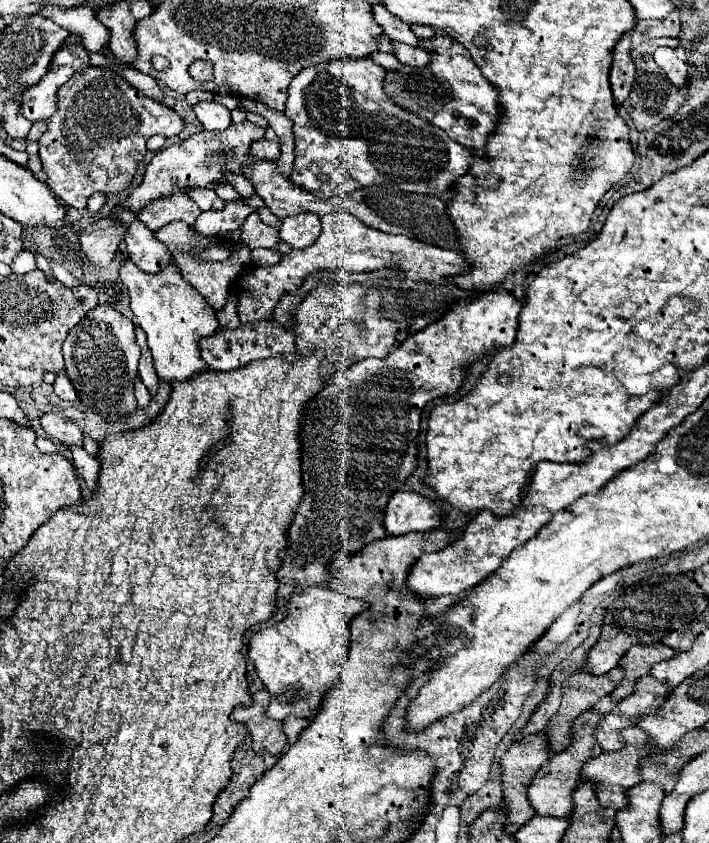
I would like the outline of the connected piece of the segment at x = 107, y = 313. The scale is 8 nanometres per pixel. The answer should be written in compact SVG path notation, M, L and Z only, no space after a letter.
M107 304L91 310L81 324L71 328L63 342L65 374L75 386L79 400L109 424L125 422L137 408L133 386L139 378L139 354L133 322Z

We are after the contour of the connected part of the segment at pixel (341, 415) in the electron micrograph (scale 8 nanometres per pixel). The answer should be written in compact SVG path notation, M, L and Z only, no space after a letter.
M485 292L477 298L467 298L453 304L453 309L447 310L447 316L441 318L439 322L429 324L425 330L407 336L407 340L389 356L385 358L365 358L361 362L357 362L351 370L347 372L339 372L335 376L323 378L325 386L305 404L303 410L303 418L301 418L301 432L299 432L299 440L301 440L301 472L303 472L303 498L295 510L293 522L287 528L287 548L285 554L281 554L281 568L277 572L277 580L281 584L289 584L289 586L319 586L331 580L329 576L329 566L335 558L339 556L353 556L355 552L361 552L367 544L371 544L373 540L381 540L383 536L387 536L387 530L383 526L383 512L387 508L389 498L405 484L405 480L415 472L417 468L417 436L419 436L419 420L421 420L421 412L423 408L435 400L435 398L443 398L443 396L453 396L459 392L459 388L465 384L465 378L469 374L471 364L483 360L485 354L491 354L499 348L507 348L513 344L515 336L517 336L517 326L519 326L519 312L521 312L521 302L515 300L509 292Z

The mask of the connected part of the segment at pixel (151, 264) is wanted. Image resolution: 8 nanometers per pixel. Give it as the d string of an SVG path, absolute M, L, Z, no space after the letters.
M123 208L113 210L115 216L119 216L119 220L127 220L127 224L131 224L131 232L127 234L125 240L125 250L139 270L143 270L145 274L157 274L173 262L171 252L155 238L155 234L149 228L145 228L141 220L133 218Z

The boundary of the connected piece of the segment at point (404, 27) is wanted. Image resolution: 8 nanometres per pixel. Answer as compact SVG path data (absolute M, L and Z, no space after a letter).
M373 4L373 16L375 16L375 20L383 26L383 32L385 32L391 40L419 48L419 40L417 40L417 36L413 34L413 30L409 28L409 24L403 24L397 16L391 16L391 12L387 12L381 4Z

